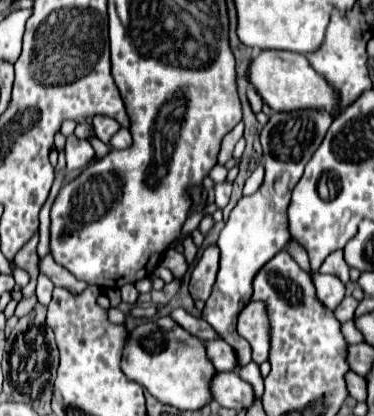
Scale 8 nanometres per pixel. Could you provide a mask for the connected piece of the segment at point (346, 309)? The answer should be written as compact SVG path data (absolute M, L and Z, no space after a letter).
M345 296L345 298L341 300L341 304L333 310L333 314L335 314L335 318L337 318L339 322L347 322L347 320L353 320L355 308L357 308L357 300L355 300L353 296Z

